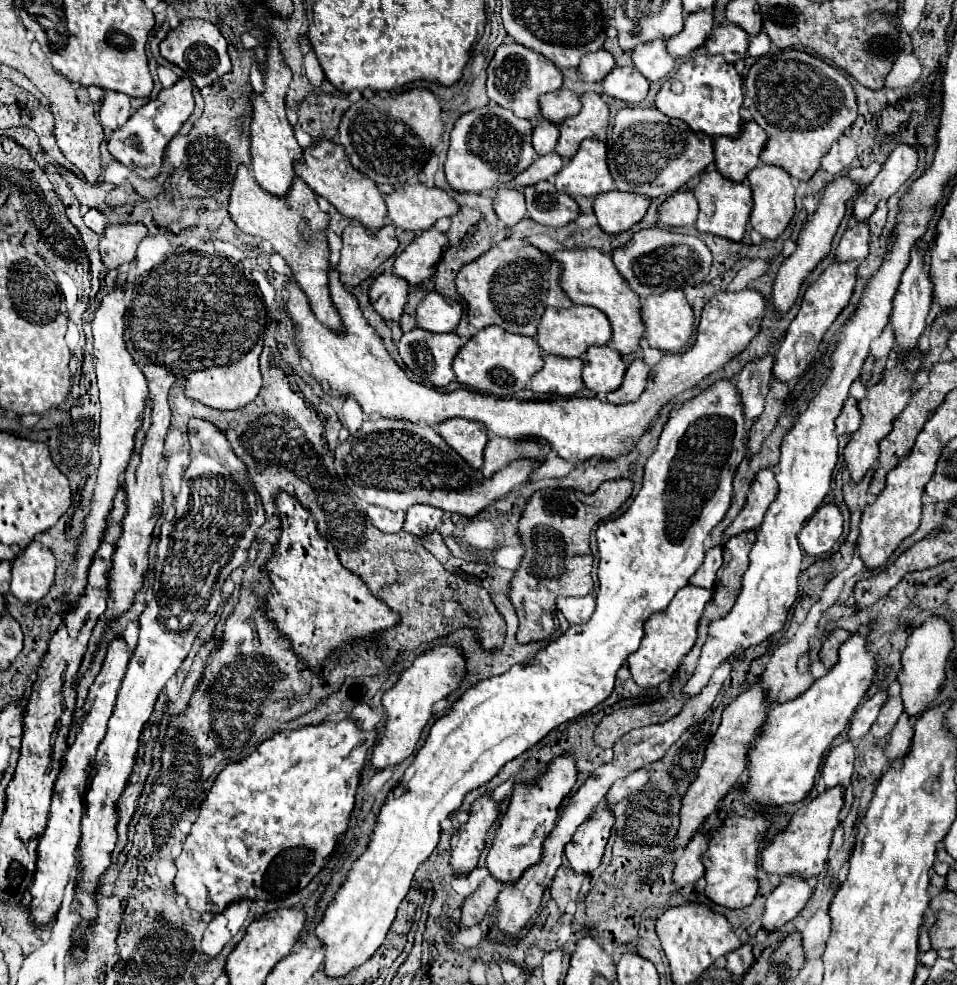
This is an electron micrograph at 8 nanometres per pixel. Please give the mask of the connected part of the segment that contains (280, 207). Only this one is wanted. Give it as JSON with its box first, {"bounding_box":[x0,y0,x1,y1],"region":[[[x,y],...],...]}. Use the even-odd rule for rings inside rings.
{"bounding_box":[227,164,341,330],"region":[[[239,164],[235,172],[235,180],[229,190],[227,210],[241,232],[269,240],[273,250],[285,258],[285,262],[293,270],[293,278],[297,280],[301,290],[307,294],[311,302],[311,310],[315,312],[317,320],[333,330],[341,328],[341,318],[331,304],[329,288],[327,288],[329,246],[327,246],[325,228],[329,224],[329,216],[319,210],[315,192],[311,192],[311,188],[307,188],[307,184],[299,180],[299,176],[295,176],[291,188],[287,190],[287,196],[283,198],[271,196],[267,190],[257,186],[251,170],[245,164]]]}

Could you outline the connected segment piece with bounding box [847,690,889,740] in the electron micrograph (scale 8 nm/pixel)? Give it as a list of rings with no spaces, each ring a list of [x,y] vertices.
[[[883,690],[883,692],[877,692],[873,698],[869,698],[863,706],[857,708],[857,712],[853,714],[851,724],[849,724],[849,738],[847,740],[863,738],[869,732],[869,728],[875,724],[887,698],[889,698],[889,694],[887,694],[887,690]]]

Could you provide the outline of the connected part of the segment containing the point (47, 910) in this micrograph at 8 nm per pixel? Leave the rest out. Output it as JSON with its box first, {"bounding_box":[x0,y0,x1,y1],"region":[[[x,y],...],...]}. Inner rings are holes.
{"bounding_box":[31,636,131,926],"region":[[[117,636],[115,640],[111,640],[111,644],[107,648],[107,656],[105,656],[103,666],[101,666],[101,672],[95,678],[93,686],[89,688],[89,694],[87,694],[87,700],[85,700],[85,706],[83,706],[85,708],[83,722],[81,722],[81,726],[77,726],[75,742],[65,752],[65,760],[63,760],[61,772],[59,772],[57,782],[55,782],[55,790],[53,790],[49,822],[47,822],[47,828],[45,828],[43,836],[39,838],[39,860],[37,860],[37,870],[35,870],[35,882],[33,882],[33,888],[31,888],[31,896],[33,896],[33,900],[31,900],[31,920],[37,926],[43,926],[43,924],[51,922],[55,918],[55,914],[59,912],[59,908],[61,908],[63,890],[69,882],[69,872],[75,866],[75,850],[77,850],[77,844],[79,844],[81,816],[83,816],[83,796],[87,794],[91,764],[95,760],[97,746],[105,736],[107,722],[111,718],[113,704],[117,700],[119,684],[125,676],[129,656],[131,656],[131,650],[129,650],[123,636]]]}

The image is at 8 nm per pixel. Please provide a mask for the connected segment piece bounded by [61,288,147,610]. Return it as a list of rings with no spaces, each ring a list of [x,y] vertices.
[[[115,288],[111,290],[99,304],[97,312],[95,312],[95,318],[91,322],[91,328],[93,328],[93,340],[95,340],[95,370],[97,370],[97,382],[99,382],[99,400],[101,400],[101,418],[109,418],[109,430],[99,430],[99,440],[101,440],[101,448],[99,448],[99,454],[101,454],[101,466],[99,466],[99,472],[97,472],[97,486],[95,486],[95,496],[93,496],[93,504],[91,504],[91,512],[89,516],[85,518],[85,532],[79,540],[79,548],[77,548],[77,560],[79,560],[79,566],[73,574],[73,586],[69,590],[69,594],[65,596],[65,606],[61,610],[65,610],[69,604],[75,604],[75,600],[83,594],[85,590],[85,584],[87,584],[87,570],[89,570],[89,564],[93,560],[93,554],[95,550],[99,548],[99,542],[103,538],[103,532],[105,532],[105,520],[113,508],[113,498],[115,498],[115,492],[117,488],[121,486],[121,472],[127,468],[129,464],[129,458],[131,458],[131,452],[133,452],[133,438],[135,438],[135,432],[139,430],[141,426],[141,418],[143,418],[143,406],[145,406],[145,396],[147,396],[147,378],[145,374],[135,366],[127,346],[125,346],[125,340],[123,340],[123,330],[125,330],[125,312],[127,312],[127,302],[125,302],[125,288]]]

